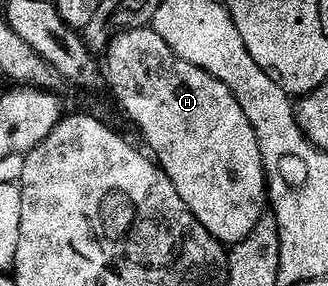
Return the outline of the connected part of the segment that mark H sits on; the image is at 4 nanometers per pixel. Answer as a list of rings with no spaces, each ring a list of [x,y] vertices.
[[[152,27],[131,28],[113,38],[107,50],[107,85],[117,96],[121,109],[141,128],[145,141],[149,144],[148,152],[158,165],[175,183],[179,199],[207,227],[214,239],[226,247],[232,247],[247,239],[251,231],[267,213],[267,174],[259,139],[243,115],[243,107],[235,95],[219,79],[207,75],[199,67],[179,59],[163,43],[163,39]]]

